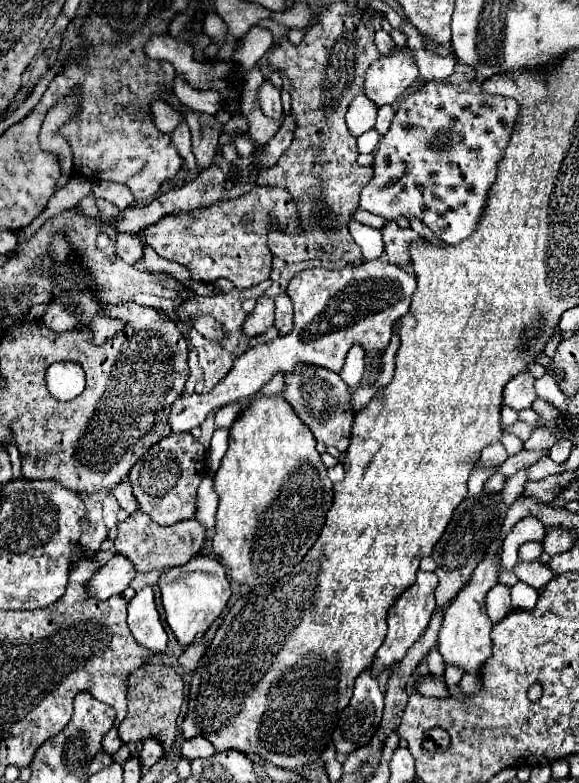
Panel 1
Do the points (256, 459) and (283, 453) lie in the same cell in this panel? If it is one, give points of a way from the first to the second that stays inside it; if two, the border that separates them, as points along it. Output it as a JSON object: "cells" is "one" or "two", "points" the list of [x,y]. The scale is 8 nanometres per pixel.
{"cells":"one","points":[[270,460]]}

